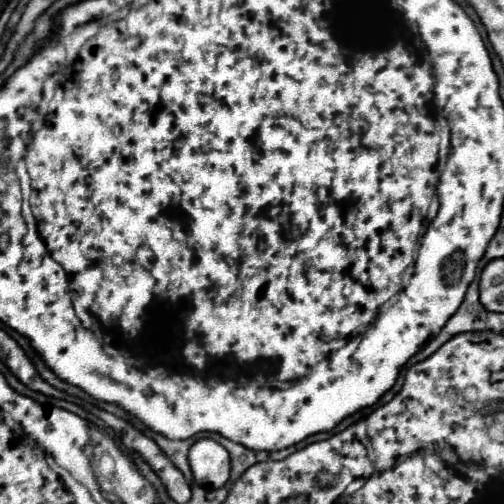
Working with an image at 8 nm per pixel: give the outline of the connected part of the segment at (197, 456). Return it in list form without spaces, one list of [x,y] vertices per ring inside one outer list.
[[[198,439],[188,453],[194,481],[200,487],[218,489],[230,477],[230,455],[214,439]]]

